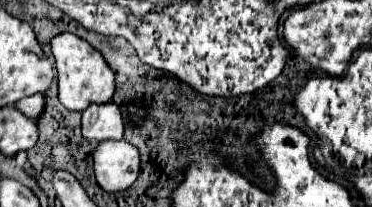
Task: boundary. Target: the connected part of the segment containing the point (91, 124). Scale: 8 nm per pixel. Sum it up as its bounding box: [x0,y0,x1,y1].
[82,101,124,143]

